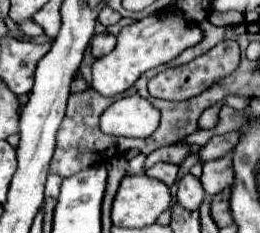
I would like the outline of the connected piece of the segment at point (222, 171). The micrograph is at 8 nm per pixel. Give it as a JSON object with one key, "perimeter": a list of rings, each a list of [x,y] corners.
{"perimeter":[[[220,157],[220,159],[204,163],[204,173],[202,173],[200,181],[208,195],[216,195],[222,189],[230,187],[234,183],[232,157]]]}

